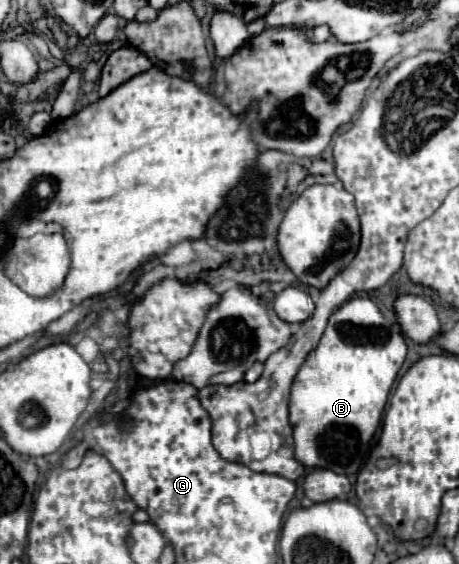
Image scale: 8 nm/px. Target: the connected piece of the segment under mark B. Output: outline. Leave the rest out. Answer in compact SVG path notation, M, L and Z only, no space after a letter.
M353 297L337 307L319 345L307 355L291 385L289 421L295 439L295 459L311 469L327 467L341 475L357 473L381 423L389 389L405 355L407 345L399 325L389 323L375 301Z

